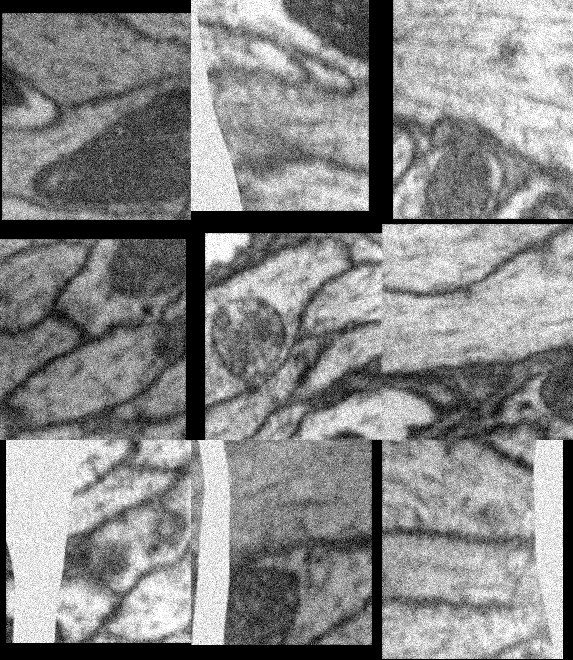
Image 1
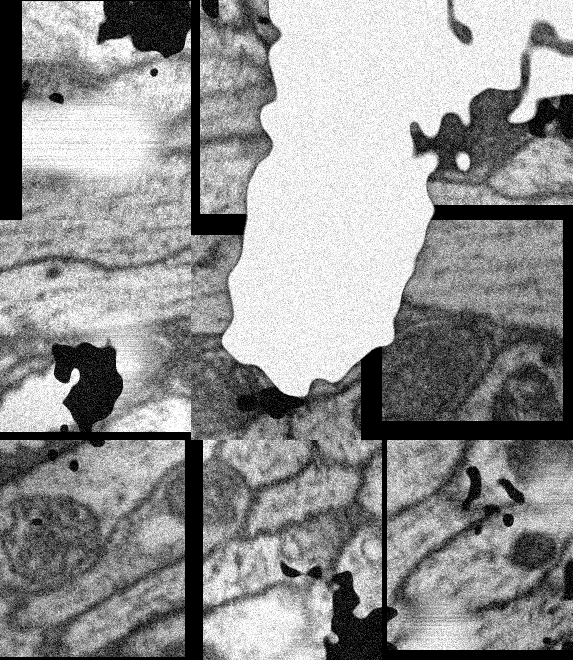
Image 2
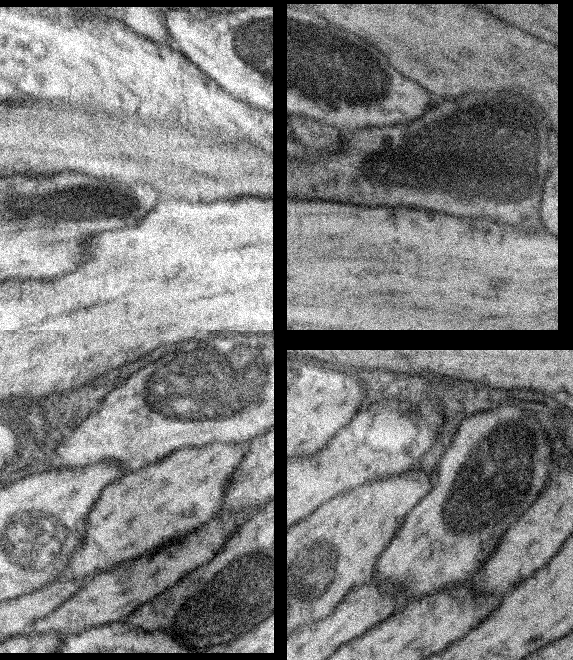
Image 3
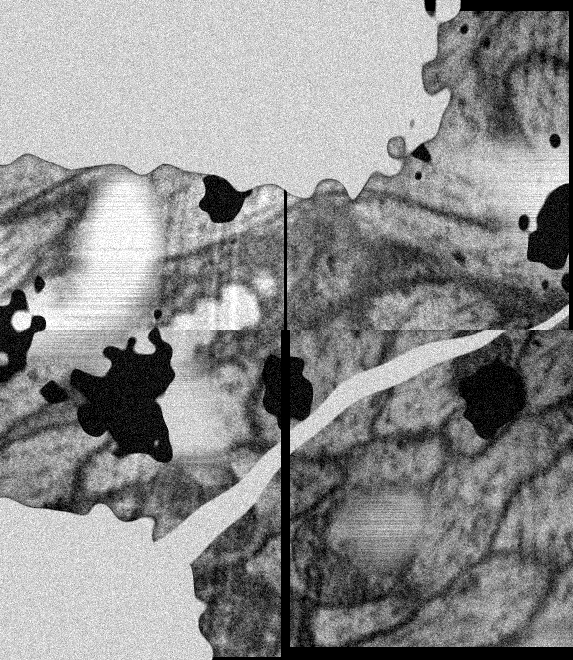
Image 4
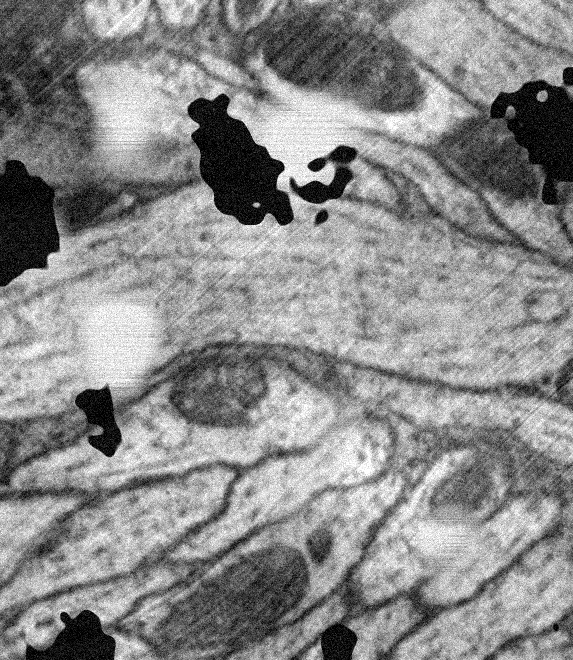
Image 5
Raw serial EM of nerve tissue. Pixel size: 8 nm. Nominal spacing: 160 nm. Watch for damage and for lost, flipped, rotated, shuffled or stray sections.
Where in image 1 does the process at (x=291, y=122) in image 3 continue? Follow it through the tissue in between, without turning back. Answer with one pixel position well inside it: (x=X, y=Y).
(x=326, y=78)

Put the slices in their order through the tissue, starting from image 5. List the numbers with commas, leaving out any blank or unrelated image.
5, 3, 1, 2, 4

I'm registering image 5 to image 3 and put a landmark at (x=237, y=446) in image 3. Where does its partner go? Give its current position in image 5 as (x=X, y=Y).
(x=263, y=461)

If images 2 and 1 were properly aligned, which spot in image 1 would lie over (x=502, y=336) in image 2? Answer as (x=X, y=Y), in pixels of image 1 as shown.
(x=527, y=141)

